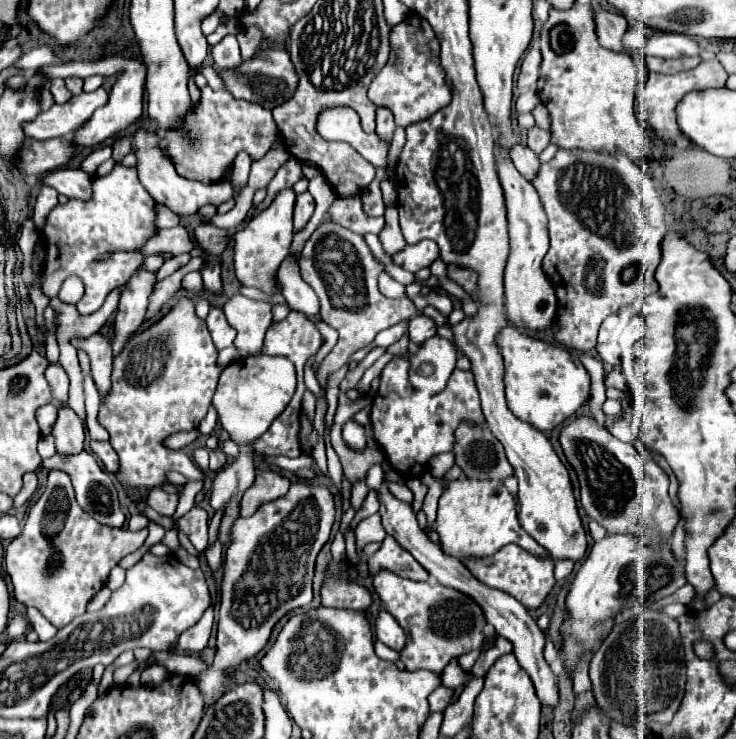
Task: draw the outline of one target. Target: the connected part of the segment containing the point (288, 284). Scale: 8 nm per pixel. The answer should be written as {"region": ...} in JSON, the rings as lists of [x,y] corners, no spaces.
{"region":[[[287,255],[281,269],[279,269],[279,283],[281,283],[281,295],[285,297],[287,305],[295,311],[301,311],[309,317],[315,317],[319,313],[319,299],[315,291],[301,279],[299,273],[299,255]]]}

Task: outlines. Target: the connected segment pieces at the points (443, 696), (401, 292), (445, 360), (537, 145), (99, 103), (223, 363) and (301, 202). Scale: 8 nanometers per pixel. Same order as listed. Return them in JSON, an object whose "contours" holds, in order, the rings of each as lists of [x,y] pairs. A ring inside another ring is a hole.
{"contours":[[[[445,685],[437,687],[431,695],[429,695],[429,705],[431,705],[431,711],[443,711],[449,703],[451,703],[451,697],[455,695],[455,689],[449,689]]],[[[381,273],[381,277],[379,277],[379,289],[381,289],[381,293],[385,295],[385,297],[393,297],[393,293],[397,293],[397,297],[401,299],[401,297],[407,297],[405,295],[405,287],[401,285],[401,283],[397,283],[397,281],[393,281],[391,277],[389,277],[389,273]]],[[[431,337],[429,341],[425,341],[417,353],[409,359],[411,361],[411,383],[415,389],[427,389],[429,393],[439,393],[451,371],[455,369],[455,361],[457,361],[457,353],[455,353],[455,345],[443,337]],[[423,363],[431,363],[433,365],[433,373],[429,377],[419,375],[419,367]]],[[[533,127],[533,129],[529,129],[529,135],[527,135],[527,147],[533,151],[533,153],[541,153],[547,145],[549,145],[549,133],[547,131],[543,131],[543,129],[539,129],[539,127]]],[[[99,87],[91,93],[81,93],[71,97],[63,105],[53,105],[49,111],[39,113],[39,117],[31,123],[25,123],[25,135],[35,139],[53,139],[53,137],[69,137],[79,127],[83,127],[95,109],[107,105],[109,91]]],[[[235,346],[227,347],[219,352],[217,363],[221,367],[226,367],[239,359],[239,354]]],[[[309,191],[297,197],[295,211],[293,211],[293,233],[299,233],[307,225],[307,221],[313,215],[313,209],[315,209],[315,201]]]]}

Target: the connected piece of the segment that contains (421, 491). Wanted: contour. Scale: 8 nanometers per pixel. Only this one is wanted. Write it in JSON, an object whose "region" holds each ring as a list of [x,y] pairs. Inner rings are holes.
{"region":[[[415,477],[415,479],[409,479],[409,481],[407,481],[407,487],[413,491],[411,509],[413,509],[415,513],[419,513],[421,507],[423,507],[423,499],[425,499],[425,495],[427,495],[427,487],[425,487],[417,477]]]}

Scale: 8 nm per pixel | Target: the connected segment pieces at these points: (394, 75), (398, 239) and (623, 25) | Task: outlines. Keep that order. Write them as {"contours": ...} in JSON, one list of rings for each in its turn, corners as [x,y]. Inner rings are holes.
{"contours":[[[[409,13],[391,29],[389,41],[389,61],[369,85],[369,99],[379,107],[387,107],[399,127],[409,127],[447,107],[451,103],[451,89],[445,83],[445,73],[439,61],[439,39],[421,15]]],[[[395,205],[385,208],[385,229],[379,233],[379,241],[383,245],[385,253],[397,253],[403,249],[405,241],[399,229],[399,215]]],[[[599,9],[599,11],[597,11],[597,17],[595,17],[595,23],[597,23],[599,43],[601,43],[605,49],[611,49],[611,51],[615,51],[615,53],[621,53],[621,51],[623,51],[621,39],[623,39],[623,33],[627,31],[627,21],[625,21],[625,17],[621,17],[621,15],[617,15],[617,13],[609,13],[609,11]]]]}

